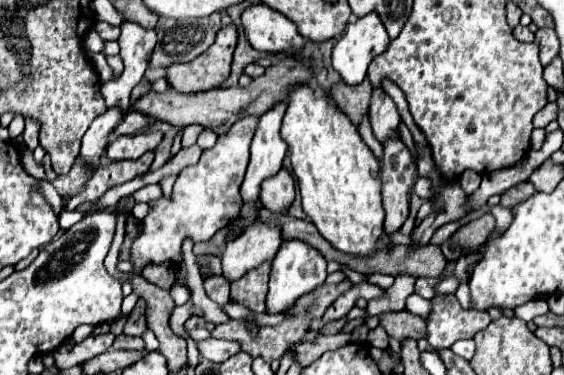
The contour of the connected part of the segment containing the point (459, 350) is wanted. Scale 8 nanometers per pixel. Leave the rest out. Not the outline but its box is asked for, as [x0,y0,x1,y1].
[452,339,474,359]

